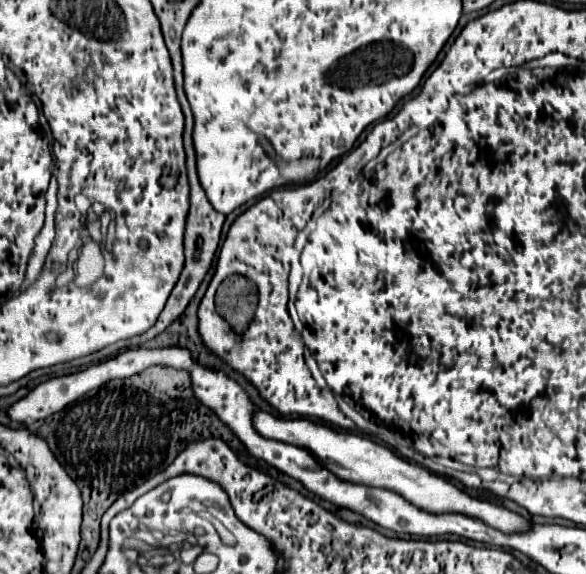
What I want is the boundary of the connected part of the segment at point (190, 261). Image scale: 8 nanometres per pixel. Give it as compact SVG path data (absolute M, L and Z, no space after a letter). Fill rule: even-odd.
M179 50L179 60L175 60L175 58L171 56L171 62L173 62L173 76L175 76L177 100L179 100L179 104L181 104L181 108L183 108L183 114L185 114L185 120L187 120L187 128L185 128L185 132L183 132L183 144L185 144L185 152L187 152L187 176L189 176L189 186L191 186L191 198L189 198L189 200L191 200L191 208L189 208L187 226L185 226L185 268L183 268L183 272L181 272L181 276L179 276L179 280L177 280L177 284L175 284L175 288L173 288L173 292L171 292L171 296L169 296L169 300L167 300L167 304L165 304L165 308L163 308L163 312L161 312L161 316L159 316L159 320L157 320L155 326L149 328L143 336L133 336L133 338L129 338L129 340L117 342L117 344L113 344L113 346L107 346L107 348L103 348L103 350L99 350L99 352L95 352L95 354L91 354L91 356L77 358L77 360L73 360L73 362L65 362L65 364L57 364L57 366L51 366L51 368L33 372L33 374L29 374L29 380L31 380L31 378L37 378L37 376L65 374L65 372L71 372L71 370L79 370L79 368L85 368L85 366L93 366L93 364L105 360L107 356L115 354L115 352L121 350L121 348L141 346L143 342L155 338L157 334L161 334L167 326L171 326L171 324L183 314L183 310L187 308L189 300L191 300L193 294L197 292L201 280L205 278L205 274L207 274L207 270L209 270L209 266L211 266L211 262L213 262L215 250L217 250L217 246L219 246L221 226L223 226L225 216L219 214L219 212L215 212L215 210L211 208L211 204L209 204L209 200L207 200L207 196L205 196L205 192L203 192L203 188L201 188L201 184L199 184L199 180L197 180L197 170L195 170L195 150L193 150L193 144L191 144L191 122L193 122L193 114L191 114L189 102L187 102L187 98L185 98L185 94L183 94L183 88L181 88L181 86L183 86L183 74L181 74L181 50Z

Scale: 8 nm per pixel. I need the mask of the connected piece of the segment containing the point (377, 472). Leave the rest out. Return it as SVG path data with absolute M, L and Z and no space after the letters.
M261 410L253 412L253 428L265 438L287 442L287 444L293 444L293 446L299 446L299 448L311 452L311 456L315 456L315 460L319 460L319 464L323 464L339 480L397 492L407 502L415 504L419 510L431 512L435 516L451 514L451 512L467 514L471 518L483 520L487 526L491 526L493 530L499 530L501 534L525 534L531 530L531 522L525 520L523 516L519 516L519 514L515 514L515 512L511 512L499 504L467 496L465 492L455 488L451 482L439 478L437 474L431 474L429 470L425 470L419 464L411 464L411 462L403 460L401 456L397 456L387 446L375 444L369 438L349 434L349 432L337 432L337 430L327 428L325 424L315 424L311 420L305 420L305 418L295 418L295 420L275 418L275 416L261 412Z

